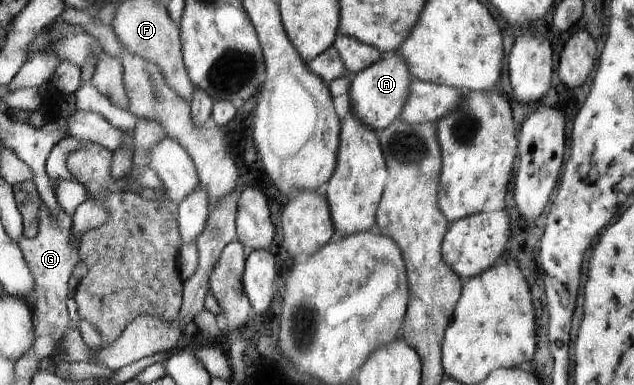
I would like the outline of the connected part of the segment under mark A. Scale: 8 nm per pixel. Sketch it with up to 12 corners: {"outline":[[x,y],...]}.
{"outline":[[398,53],[352,75],[354,116],[375,133],[400,117],[411,75]]}

